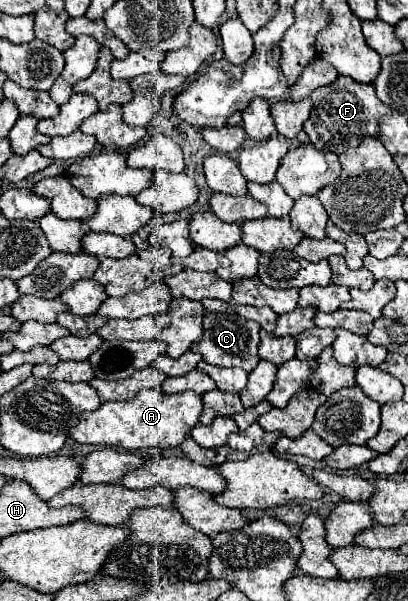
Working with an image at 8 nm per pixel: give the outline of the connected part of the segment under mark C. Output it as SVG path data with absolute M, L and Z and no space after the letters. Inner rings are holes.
M206 313L204 315L204 337L196 345L192 345L192 349L198 351L202 359L210 365L240 367L250 373L260 361L258 331L260 331L260 325L256 325L256 321L248 321L240 317L238 313Z

